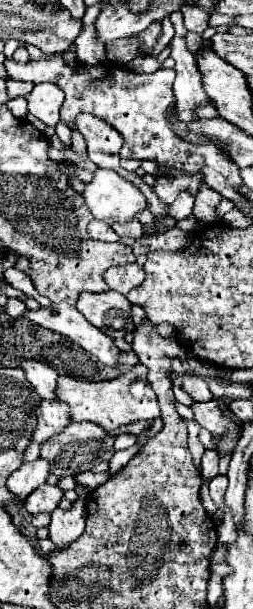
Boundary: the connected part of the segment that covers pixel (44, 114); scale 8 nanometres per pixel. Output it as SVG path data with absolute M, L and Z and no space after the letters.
M35 84L27 96L29 114L45 122L47 126L55 126L59 122L59 108L63 104L63 92L55 84Z

